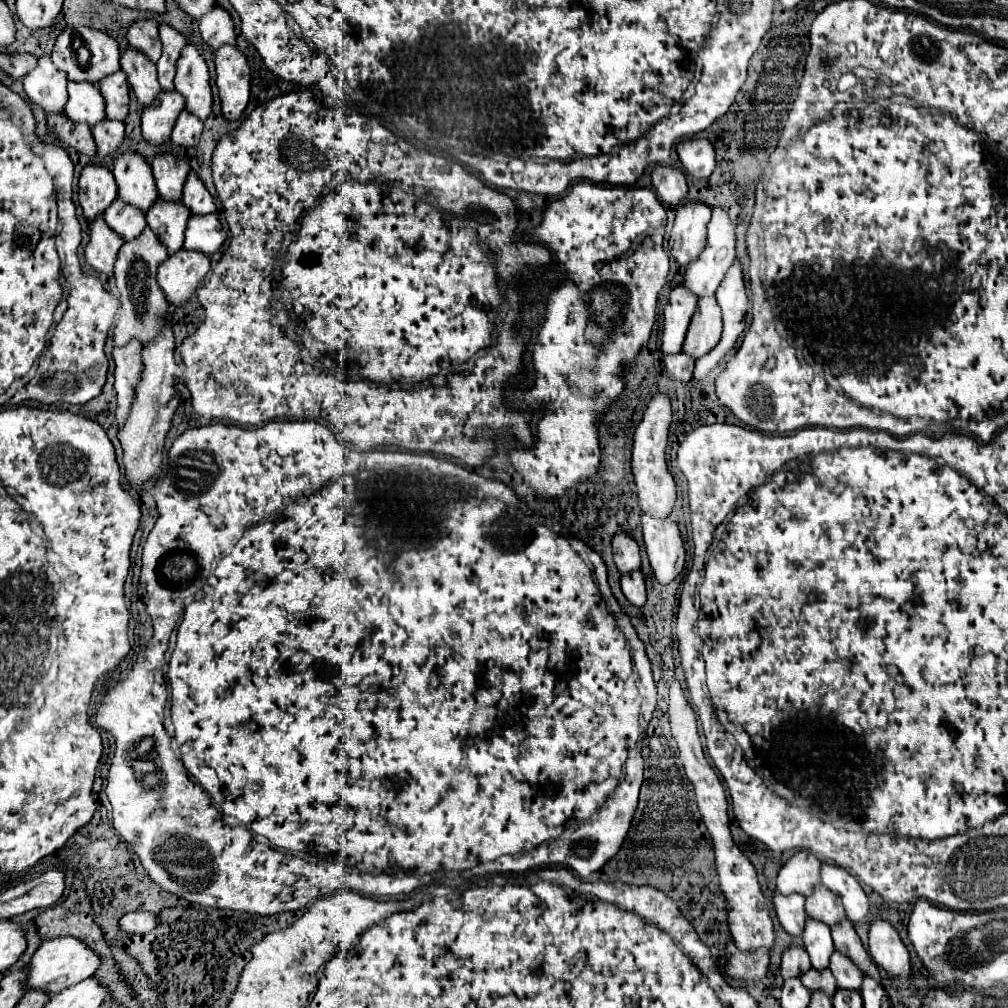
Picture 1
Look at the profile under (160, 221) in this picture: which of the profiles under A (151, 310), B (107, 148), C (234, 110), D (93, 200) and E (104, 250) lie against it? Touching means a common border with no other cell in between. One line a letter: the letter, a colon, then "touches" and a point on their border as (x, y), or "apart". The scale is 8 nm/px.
A: touches (158, 238)
B: apart
C: apart
D: apart
E: apart

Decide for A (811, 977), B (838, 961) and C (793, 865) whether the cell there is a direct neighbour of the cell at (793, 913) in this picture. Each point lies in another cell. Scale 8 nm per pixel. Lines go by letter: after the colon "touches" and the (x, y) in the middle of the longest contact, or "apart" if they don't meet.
A: apart
B: apart
C: touches (789, 893)

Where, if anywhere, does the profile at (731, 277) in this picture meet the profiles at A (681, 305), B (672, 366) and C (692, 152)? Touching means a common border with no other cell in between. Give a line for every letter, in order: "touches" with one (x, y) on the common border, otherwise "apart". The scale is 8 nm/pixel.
A: apart
B: touches (693, 370)
C: apart

